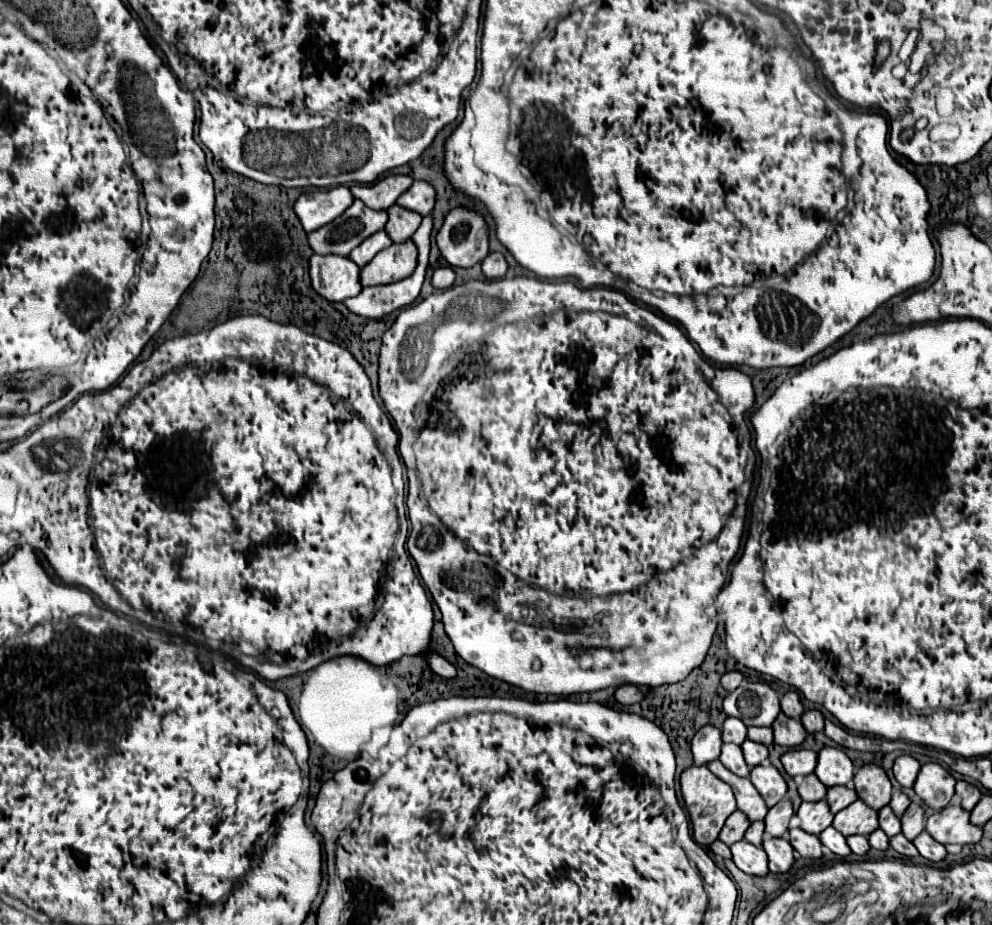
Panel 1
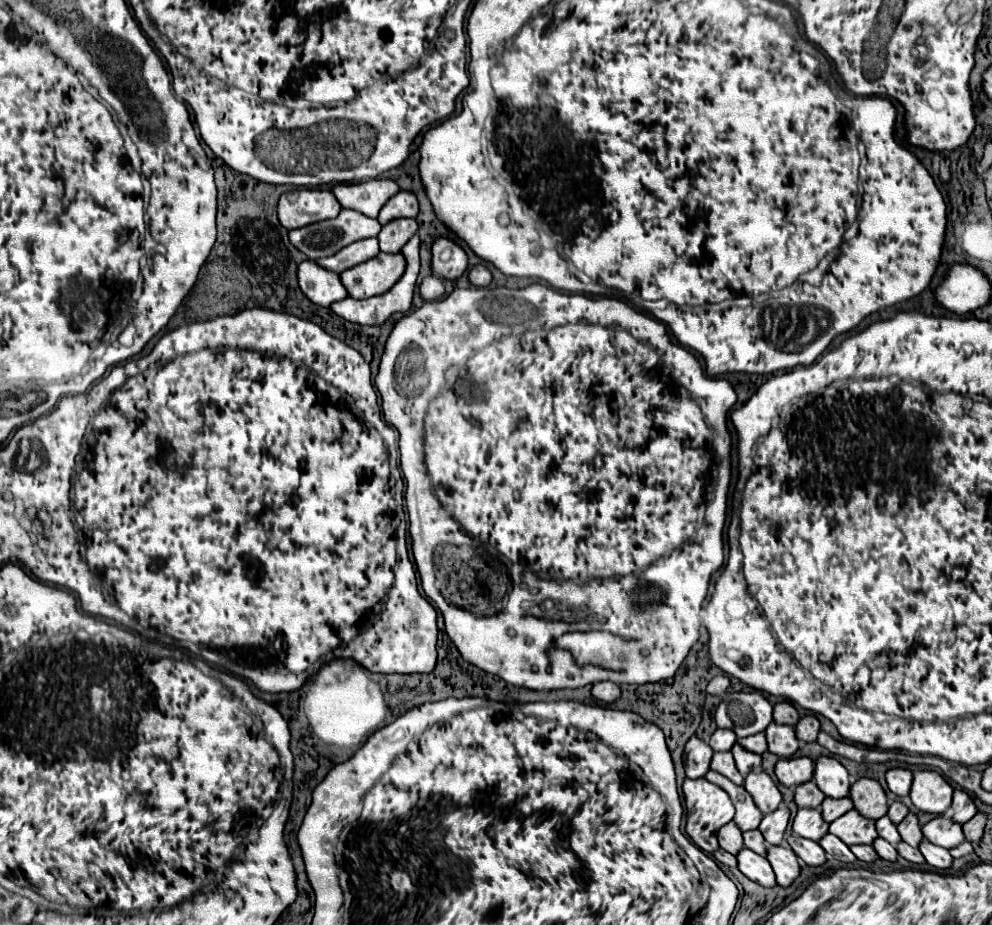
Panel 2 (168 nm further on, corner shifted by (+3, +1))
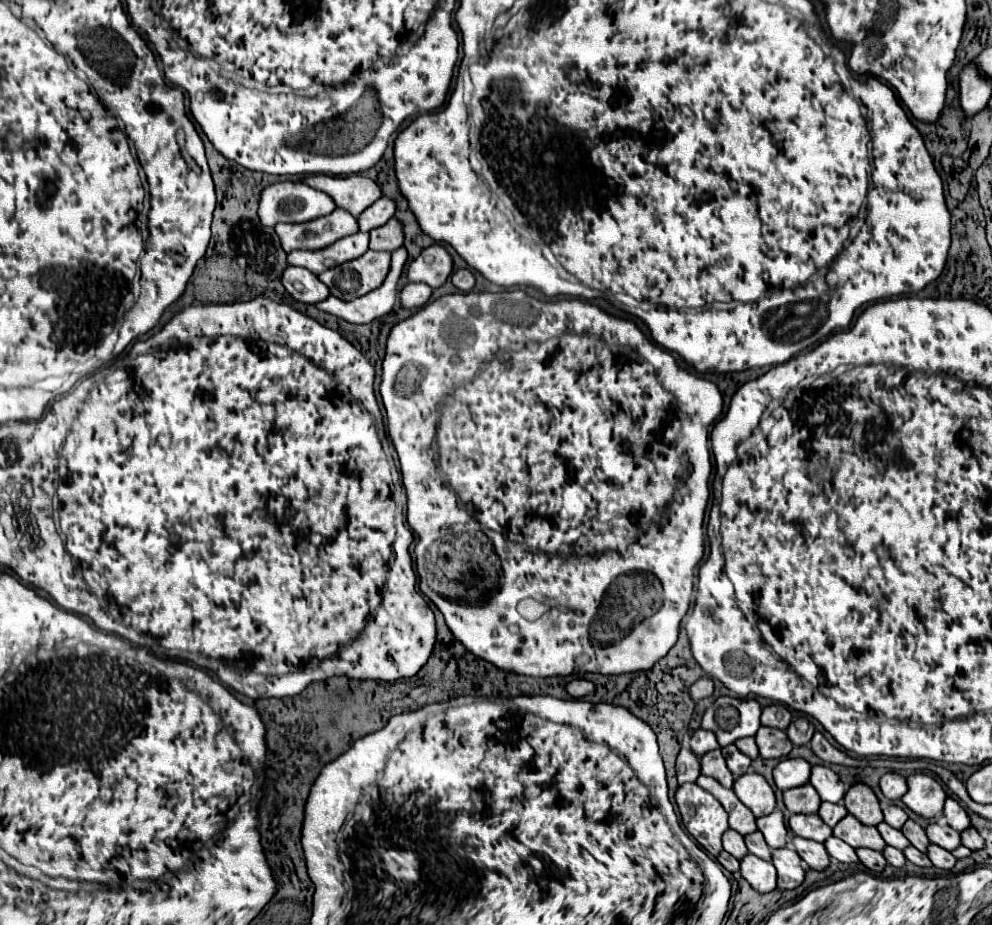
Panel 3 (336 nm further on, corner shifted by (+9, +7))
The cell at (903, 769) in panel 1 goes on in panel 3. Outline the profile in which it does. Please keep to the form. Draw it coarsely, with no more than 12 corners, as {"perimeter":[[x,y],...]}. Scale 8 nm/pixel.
{"perimeter":[[897,772],[881,778],[881,792],[889,800],[899,800],[907,792],[907,782]]}

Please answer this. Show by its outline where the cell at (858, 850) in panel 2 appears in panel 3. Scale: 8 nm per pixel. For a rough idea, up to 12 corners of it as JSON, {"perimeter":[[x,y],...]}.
{"perimeter":[[859,848],[861,864],[879,874],[885,870],[881,852]]}

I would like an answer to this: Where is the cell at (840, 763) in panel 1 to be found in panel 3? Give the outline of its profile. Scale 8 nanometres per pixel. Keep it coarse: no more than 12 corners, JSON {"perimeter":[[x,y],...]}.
{"perimeter":[[813,766],[809,782],[823,802],[843,800],[845,786],[827,766]]}

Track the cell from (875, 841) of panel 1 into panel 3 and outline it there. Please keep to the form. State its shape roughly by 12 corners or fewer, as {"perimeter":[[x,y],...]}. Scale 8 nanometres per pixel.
{"perimeter":[[891,846],[883,850],[885,860],[901,868],[905,866],[905,856],[901,850]]}

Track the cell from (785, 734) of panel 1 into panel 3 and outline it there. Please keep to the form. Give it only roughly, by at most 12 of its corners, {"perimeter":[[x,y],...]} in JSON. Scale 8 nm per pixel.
{"perimeter":[[761,726],[755,742],[761,758],[781,758],[793,750],[779,728]]}

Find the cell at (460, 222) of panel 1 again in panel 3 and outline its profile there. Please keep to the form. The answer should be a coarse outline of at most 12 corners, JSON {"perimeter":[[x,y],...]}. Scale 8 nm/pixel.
{"perimeter":[[443,246],[421,250],[409,264],[407,280],[439,288],[451,270]]}

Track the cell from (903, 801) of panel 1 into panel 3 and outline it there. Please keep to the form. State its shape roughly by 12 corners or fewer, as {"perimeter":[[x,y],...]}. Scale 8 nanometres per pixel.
{"perimeter":[[899,806],[883,810],[885,822],[897,830],[907,822],[907,812]]}

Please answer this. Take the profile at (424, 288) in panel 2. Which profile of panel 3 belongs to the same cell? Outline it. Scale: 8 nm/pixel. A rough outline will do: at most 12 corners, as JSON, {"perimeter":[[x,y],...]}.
{"perimeter":[[407,284],[399,292],[401,308],[421,308],[431,286]]}

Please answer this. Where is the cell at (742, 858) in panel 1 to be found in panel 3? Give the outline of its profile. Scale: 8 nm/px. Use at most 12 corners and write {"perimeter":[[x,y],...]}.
{"perimeter":[[747,854],[741,876],[759,894],[777,886],[771,862]]}

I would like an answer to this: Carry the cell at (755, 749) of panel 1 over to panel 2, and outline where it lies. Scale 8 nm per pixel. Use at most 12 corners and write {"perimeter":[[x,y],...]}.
{"perimeter":[[739,744],[731,748],[737,770],[747,776],[761,768],[761,756],[745,752]]}

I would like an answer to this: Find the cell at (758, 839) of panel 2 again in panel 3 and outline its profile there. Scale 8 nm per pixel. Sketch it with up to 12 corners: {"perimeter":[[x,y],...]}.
{"perimeter":[[747,834],[745,844],[751,854],[771,860],[771,848],[763,834]]}

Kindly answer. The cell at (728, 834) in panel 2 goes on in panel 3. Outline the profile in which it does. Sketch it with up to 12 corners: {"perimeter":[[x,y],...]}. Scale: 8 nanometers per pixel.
{"perimeter":[[723,834],[723,848],[737,860],[749,854],[743,836]]}

